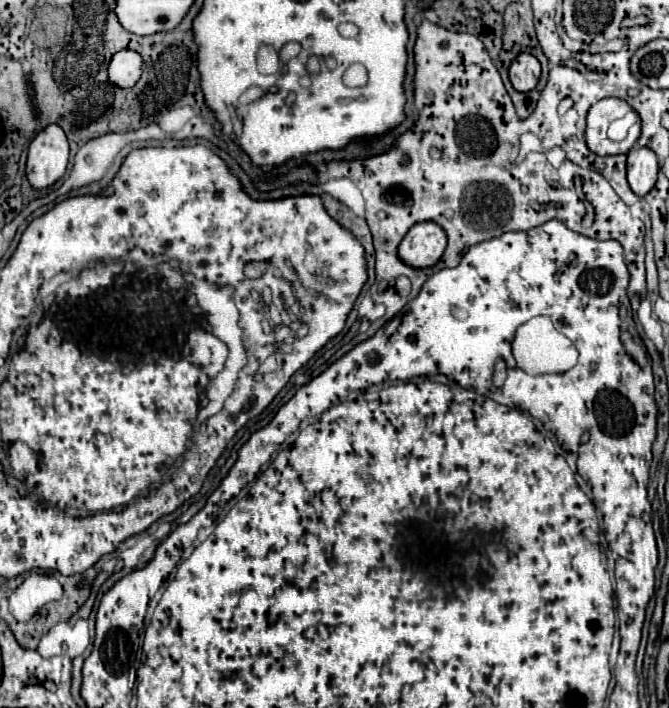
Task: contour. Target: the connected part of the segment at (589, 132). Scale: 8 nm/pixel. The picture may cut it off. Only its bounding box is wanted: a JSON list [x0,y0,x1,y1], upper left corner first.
[585,98,634,156]

